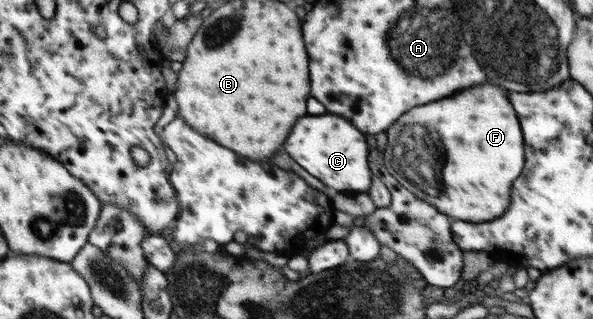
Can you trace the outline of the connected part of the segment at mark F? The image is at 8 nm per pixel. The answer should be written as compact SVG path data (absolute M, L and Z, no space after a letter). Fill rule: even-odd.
M490 82L490 85L478 85L454 97L446 97L442 101L412 107L388 128L388 142L383 157L386 169L400 185L422 201L436 207L440 213L452 217L452 221L470 221L470 223L492 221L500 217L512 201L510 189L524 165L524 143L518 117L508 97L500 89L502 88ZM432 167L436 173L430 181L428 175L432 173Z

